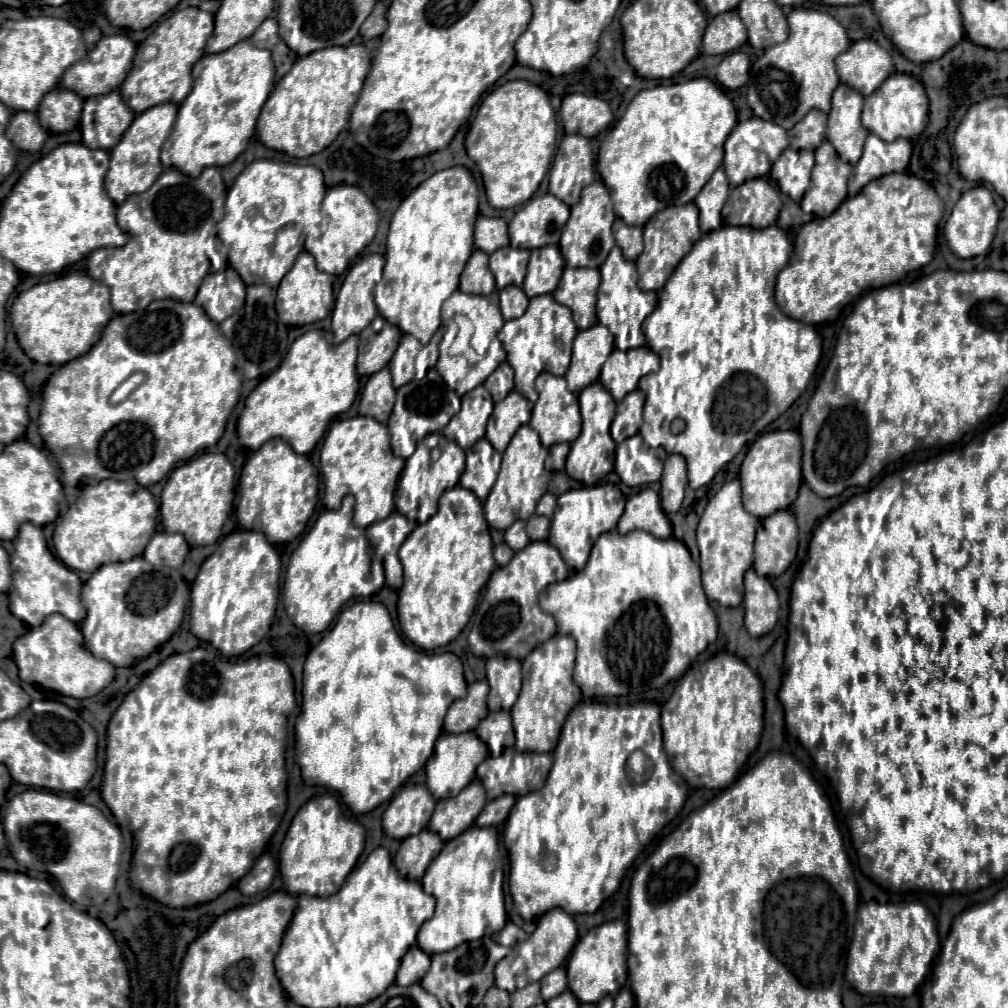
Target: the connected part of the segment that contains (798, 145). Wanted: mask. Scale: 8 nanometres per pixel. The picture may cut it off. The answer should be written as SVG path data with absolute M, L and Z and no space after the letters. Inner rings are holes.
M811 109L791 131L789 131L789 143L791 149L817 149L821 141L825 139L825 127L827 127L827 113L819 109Z

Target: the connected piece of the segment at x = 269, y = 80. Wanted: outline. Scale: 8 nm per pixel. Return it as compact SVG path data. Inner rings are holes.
M249 39L239 41L231 49L205 55L193 69L195 85L179 105L179 115L171 137L161 149L164 168L179 169L189 177L197 177L205 167L223 167L246 149L255 133L259 111L273 89L273 61L267 49L255 47Z

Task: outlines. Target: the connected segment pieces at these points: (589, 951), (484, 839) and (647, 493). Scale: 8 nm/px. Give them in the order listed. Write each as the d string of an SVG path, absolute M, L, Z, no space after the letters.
M609 921L593 927L573 949L567 963L569 989L581 1003L597 1003L605 995L613 995L627 981L627 925L625 921Z
M473 825L465 833L461 833L461 837L455 837L453 841L447 841L445 847L441 849L441 853L431 861L429 869L425 871L425 875L421 879L421 885L423 885L425 893L435 897L437 907L435 907L435 915L429 921L425 921L419 929L419 933L417 933L417 943L425 953L435 955L435 953L451 951L451 949L455 949L457 945L461 945L465 941L481 939L487 933L487 929L489 929L489 935L491 935L507 923L503 895L503 856L499 849L498 840L495 827L477 827L477 825Z
M643 489L627 501L617 529L619 533L641 529L655 535L657 539L671 537L671 523L659 505L659 495L653 489Z

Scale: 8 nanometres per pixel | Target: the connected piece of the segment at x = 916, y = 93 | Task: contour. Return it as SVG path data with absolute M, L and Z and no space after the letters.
M893 73L877 91L875 95L865 99L863 107L863 125L883 141L895 141L899 137L913 139L927 127L927 113L929 113L929 101L925 87L919 79L905 75L905 73Z

